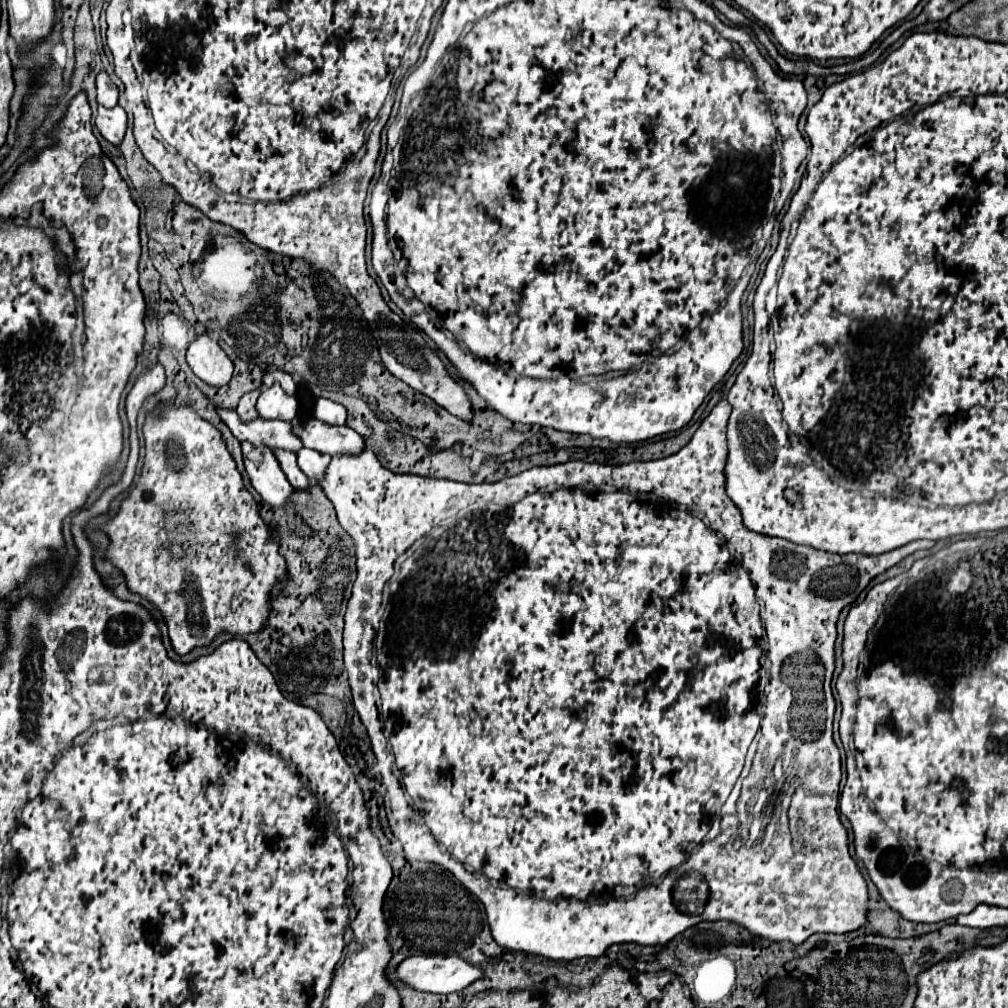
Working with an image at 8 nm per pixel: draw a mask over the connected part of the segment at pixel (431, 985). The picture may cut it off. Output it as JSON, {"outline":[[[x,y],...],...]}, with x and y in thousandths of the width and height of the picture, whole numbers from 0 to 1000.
{"outline":[[[406,948],[392,960],[392,968],[416,984],[447,986],[463,980],[479,964],[455,948]]]}

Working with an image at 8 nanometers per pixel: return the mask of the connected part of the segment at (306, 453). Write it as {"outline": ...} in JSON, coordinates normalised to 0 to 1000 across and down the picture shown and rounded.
{"outline":[[[299,444],[295,448],[295,456],[297,456],[297,464],[303,468],[303,472],[311,478],[316,478],[316,474],[320,474],[320,470],[328,458],[328,452],[316,450],[314,446],[309,446],[309,444]]]}

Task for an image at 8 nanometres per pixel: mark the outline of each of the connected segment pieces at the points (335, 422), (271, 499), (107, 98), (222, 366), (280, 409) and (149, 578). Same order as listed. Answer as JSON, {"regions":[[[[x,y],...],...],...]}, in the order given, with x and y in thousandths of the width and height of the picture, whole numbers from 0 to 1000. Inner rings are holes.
{"regions":[[[[316,395],[313,401],[313,415],[316,415],[318,419],[324,419],[326,423],[342,423],[344,421],[344,407],[338,401]]],[[[241,438],[239,444],[247,476],[261,494],[261,498],[265,498],[271,504],[287,502],[291,498],[289,494],[293,490],[293,484],[285,478],[285,472],[281,470],[273,450],[267,444],[255,444],[247,438]]],[[[100,69],[96,73],[96,103],[104,105],[104,107],[112,107],[116,101],[118,101],[118,89],[110,81],[108,73],[104,69]]],[[[199,331],[186,347],[186,361],[207,383],[225,383],[231,371],[231,359],[207,331]]],[[[279,383],[263,385],[255,395],[255,409],[265,417],[285,417],[289,419],[295,411],[295,397],[285,393]]],[[[160,405],[160,413],[146,413],[146,419],[142,423],[142,433],[144,433],[144,460],[142,460],[142,468],[140,468],[140,474],[138,474],[138,480],[134,484],[128,486],[128,492],[126,496],[120,500],[120,506],[118,510],[108,516],[102,526],[108,530],[110,534],[110,542],[108,542],[108,548],[106,552],[110,554],[110,558],[122,565],[124,573],[126,573],[126,579],[132,587],[138,587],[140,591],[148,593],[160,607],[162,607],[162,613],[168,621],[168,633],[170,633],[170,639],[172,643],[180,649],[186,649],[189,647],[193,641],[205,641],[217,627],[229,627],[229,629],[247,629],[247,627],[257,627],[261,623],[261,619],[265,617],[265,609],[269,605],[269,597],[267,597],[267,585],[271,583],[273,575],[281,575],[283,573],[283,556],[281,552],[277,550],[275,546],[275,538],[269,536],[269,524],[259,516],[257,512],[257,504],[255,504],[255,498],[251,496],[251,492],[243,486],[241,482],[241,476],[239,476],[239,470],[233,462],[233,456],[229,454],[229,450],[225,448],[223,444],[223,438],[219,437],[219,431],[213,423],[209,423],[205,417],[197,415],[189,405]],[[168,508],[186,508],[188,514],[182,516],[182,518],[174,518],[172,522],[172,532],[170,532],[170,522],[168,522],[168,514],[166,510]],[[231,554],[237,554],[241,558],[241,565],[239,562],[233,562],[233,556]]]]}

